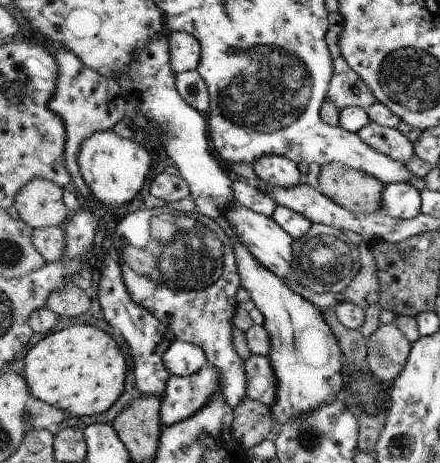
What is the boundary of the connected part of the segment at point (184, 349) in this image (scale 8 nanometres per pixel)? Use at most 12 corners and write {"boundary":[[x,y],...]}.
{"boundary":[[177,340],[165,354],[173,375],[187,377],[209,364],[201,346]]}

